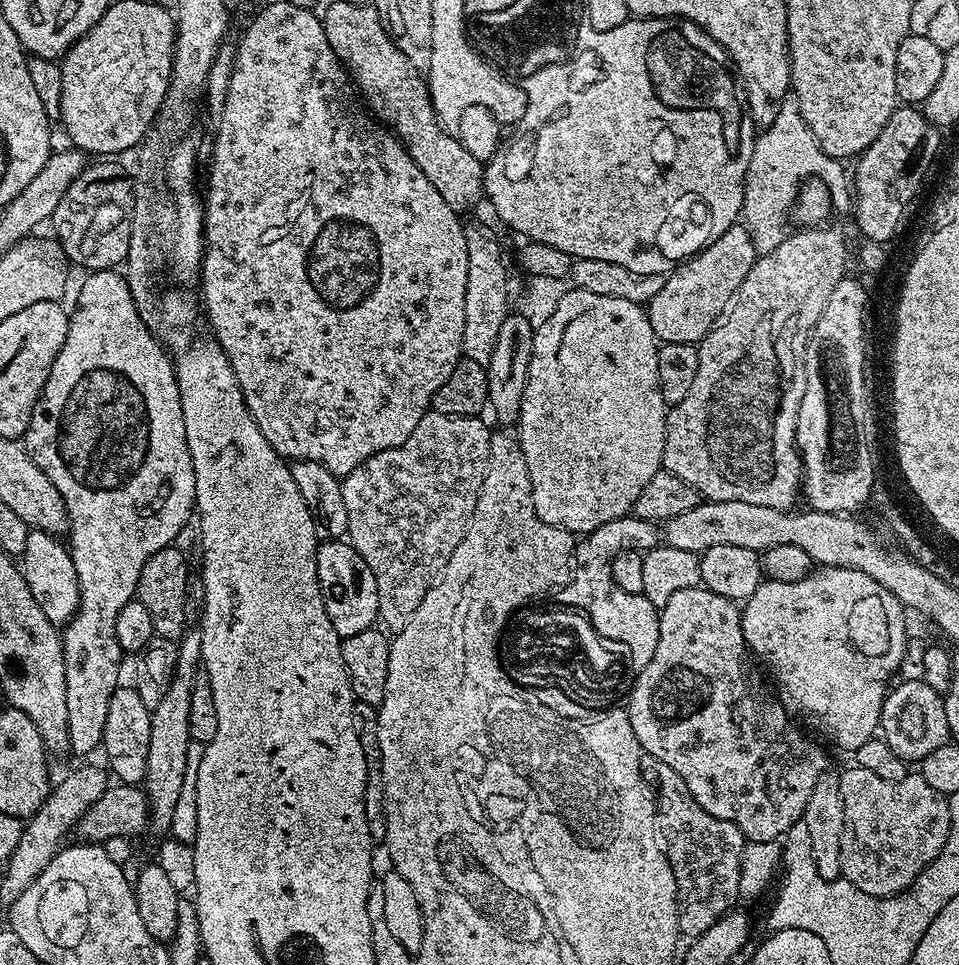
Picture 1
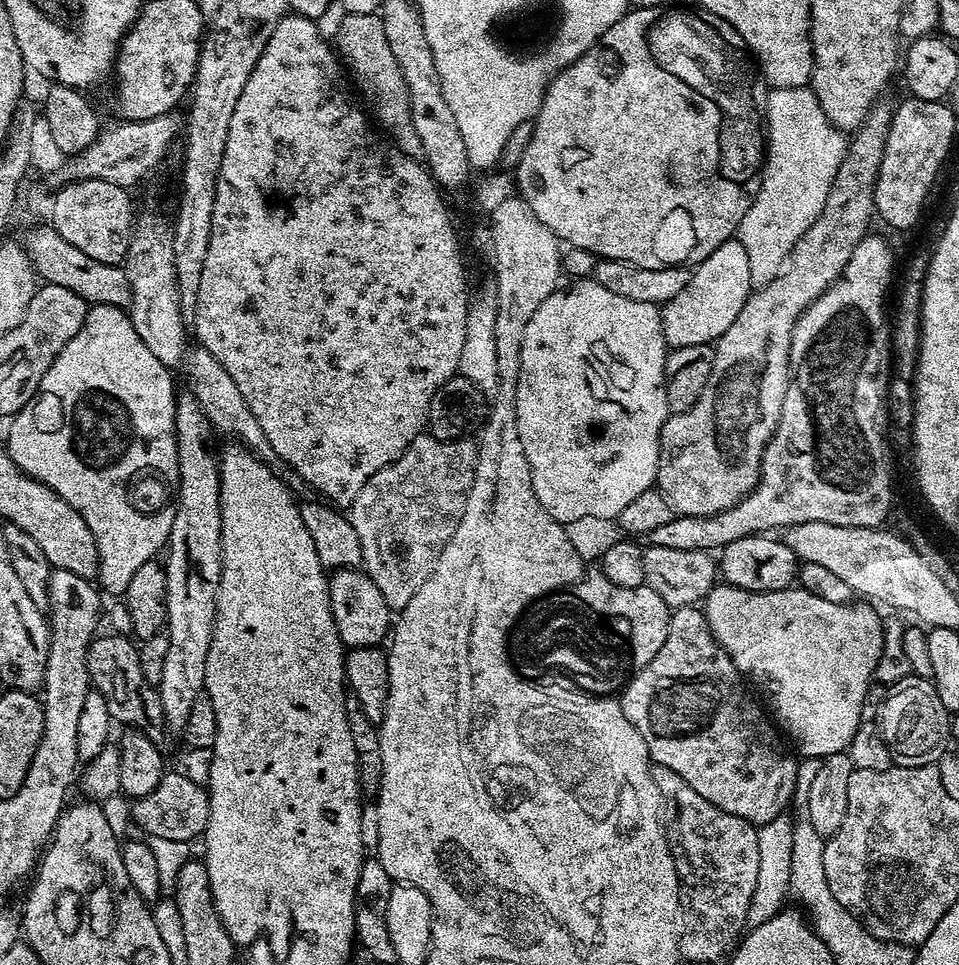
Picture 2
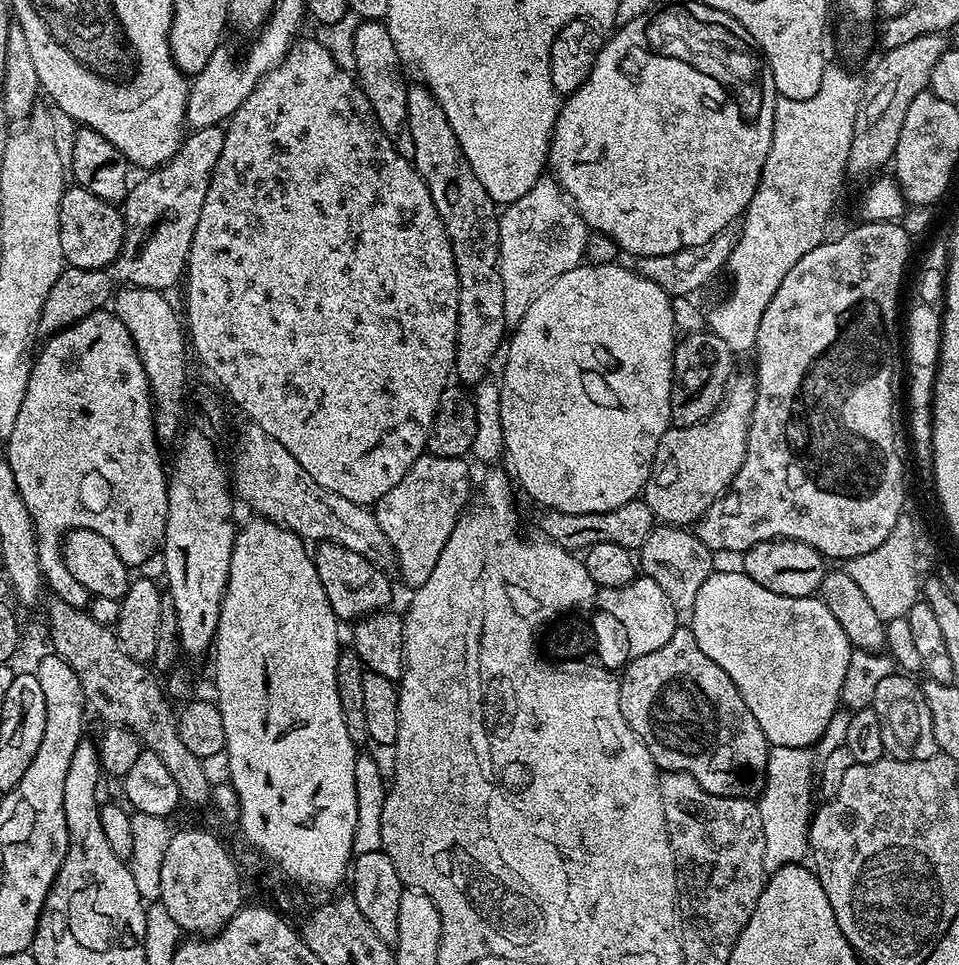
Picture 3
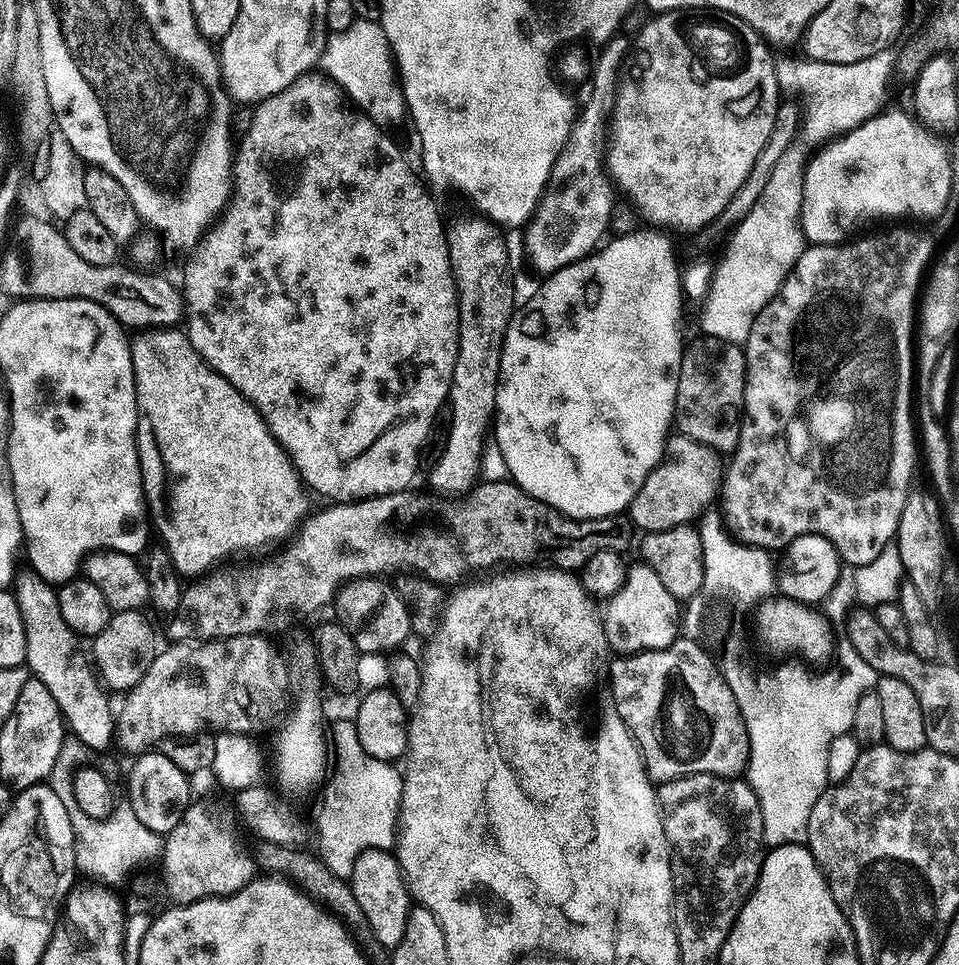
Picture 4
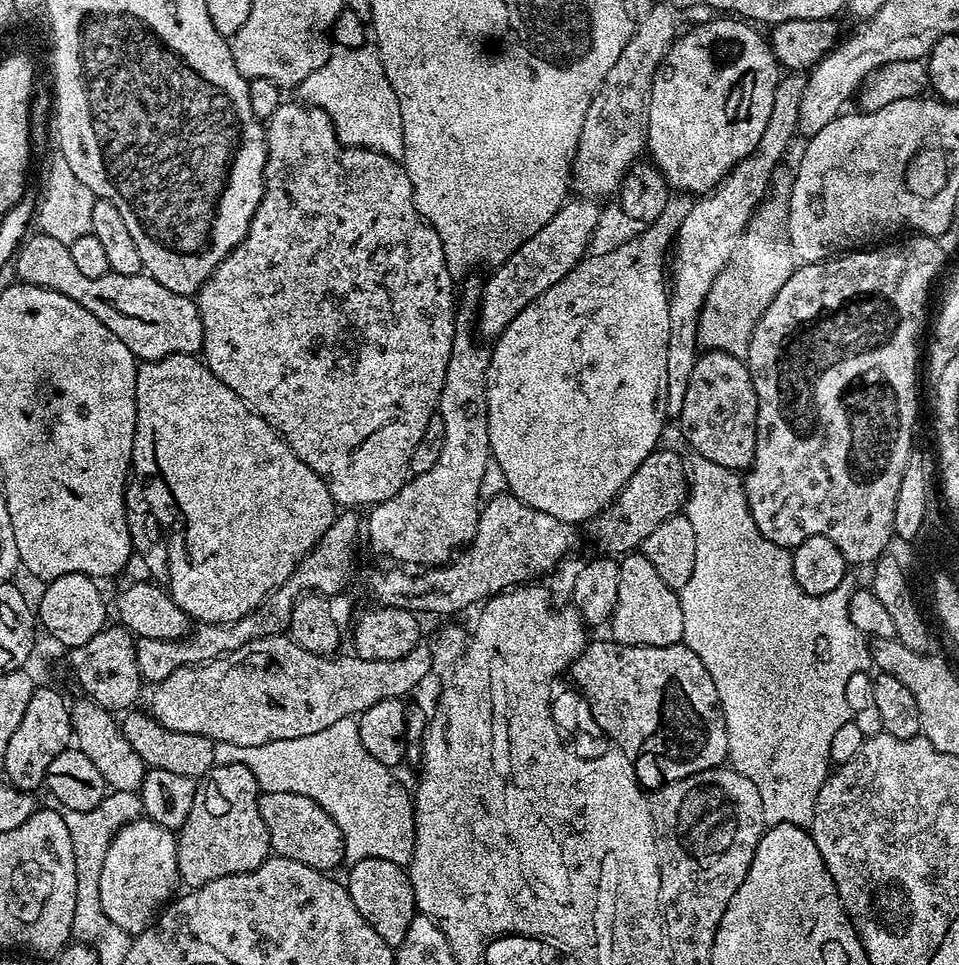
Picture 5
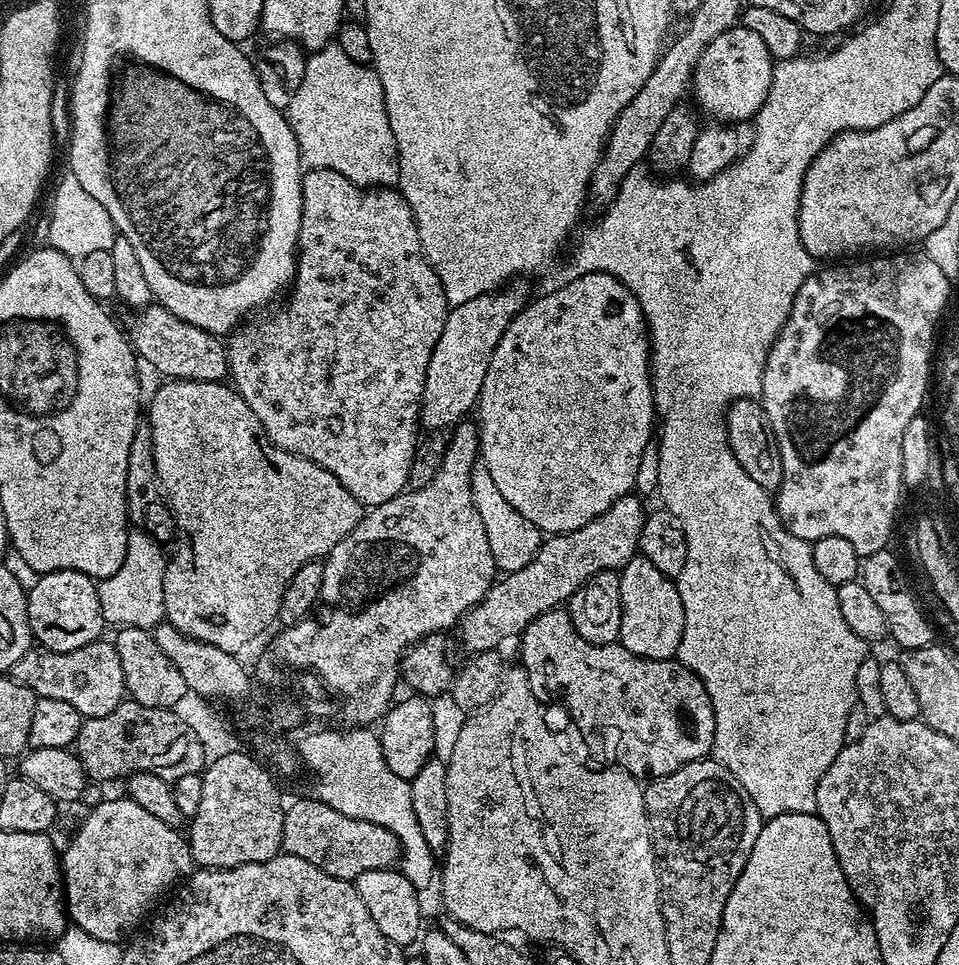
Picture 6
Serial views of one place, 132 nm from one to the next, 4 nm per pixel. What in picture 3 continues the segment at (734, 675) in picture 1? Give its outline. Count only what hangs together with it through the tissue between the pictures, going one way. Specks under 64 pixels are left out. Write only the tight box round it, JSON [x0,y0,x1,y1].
[620,627,770,798]

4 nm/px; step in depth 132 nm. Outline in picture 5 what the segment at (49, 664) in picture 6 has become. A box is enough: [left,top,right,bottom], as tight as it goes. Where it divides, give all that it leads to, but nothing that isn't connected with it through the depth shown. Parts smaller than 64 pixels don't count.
[71,626,142,710]

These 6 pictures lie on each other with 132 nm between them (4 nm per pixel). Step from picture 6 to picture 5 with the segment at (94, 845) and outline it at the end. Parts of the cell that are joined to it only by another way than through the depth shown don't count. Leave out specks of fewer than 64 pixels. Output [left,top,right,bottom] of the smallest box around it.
[101,819,179,929]

